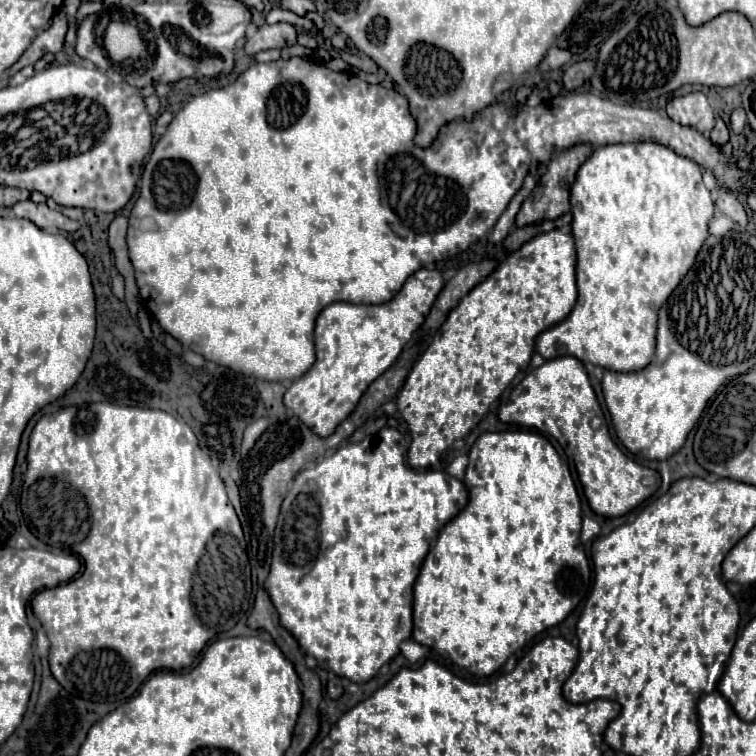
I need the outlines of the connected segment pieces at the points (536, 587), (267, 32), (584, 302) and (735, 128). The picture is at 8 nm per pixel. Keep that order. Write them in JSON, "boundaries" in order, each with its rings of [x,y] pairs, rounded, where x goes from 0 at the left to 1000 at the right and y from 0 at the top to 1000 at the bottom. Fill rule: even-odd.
{"boundaries":[[[[681,569],[681,571],[642,571],[636,574],[620,595],[620,616],[615,622],[612,640],[620,648],[620,664],[597,690],[586,696],[578,709],[573,728],[560,741],[557,757],[549,770],[549,794],[546,794],[546,847],[560,854],[573,857],[583,868],[597,870],[602,878],[618,884],[631,894],[649,894],[657,889],[676,865],[692,857],[702,844],[716,839],[721,831],[729,831],[750,817],[750,812],[779,786],[782,778],[782,751],[779,741],[766,717],[769,704],[769,663],[761,638],[755,630],[751,612],[734,598],[729,585],[710,571],[702,569]]],[[[351,32],[345,34],[332,50],[327,50],[324,56],[324,69],[329,74],[345,69],[345,66],[356,66],[356,63],[377,63],[382,58],[393,56],[393,40],[388,32]]],[[[835,188],[835,190],[795,193],[795,196],[787,196],[784,204],[779,206],[779,212],[774,212],[774,217],[769,217],[769,222],[763,225],[761,241],[753,249],[753,270],[755,270],[755,286],[758,286],[755,310],[763,323],[766,394],[763,394],[761,407],[745,426],[734,429],[731,434],[724,434],[721,439],[716,439],[710,444],[708,460],[721,476],[729,476],[737,471],[763,471],[763,476],[769,476],[769,479],[782,479],[782,481],[790,481],[790,484],[798,484],[798,487],[806,487],[813,492],[840,492],[843,487],[853,487],[853,481],[858,481],[858,476],[864,476],[864,468],[866,468],[869,413],[872,413],[874,402],[885,394],[890,381],[901,373],[906,360],[917,352],[917,344],[919,344],[922,333],[927,331],[927,323],[938,312],[935,294],[943,288],[943,265],[940,265],[940,254],[930,243],[925,220],[917,212],[893,204],[885,193],[877,193],[869,188]]],[[[975,143],[975,146],[970,146],[970,151],[967,151],[967,175],[972,175],[972,177],[983,177],[983,167],[985,167],[985,148],[983,148],[983,143]]]]}

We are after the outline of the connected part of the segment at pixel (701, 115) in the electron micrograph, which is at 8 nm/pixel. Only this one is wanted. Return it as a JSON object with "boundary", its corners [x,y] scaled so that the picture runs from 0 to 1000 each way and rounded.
{"boundary":[[[914,122],[909,127],[893,130],[882,138],[885,156],[896,156],[898,164],[922,169],[925,175],[940,175],[946,167],[943,146],[930,122]]]}

